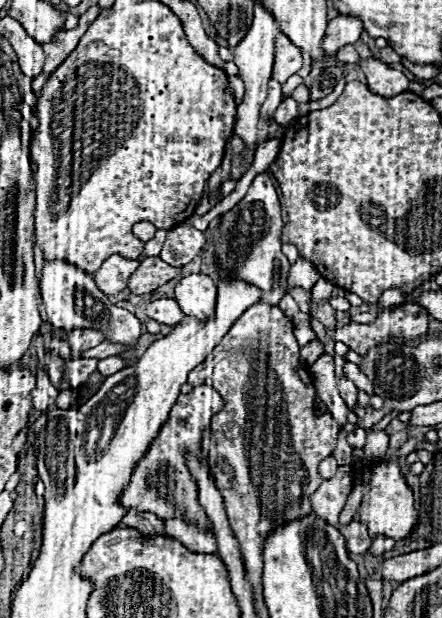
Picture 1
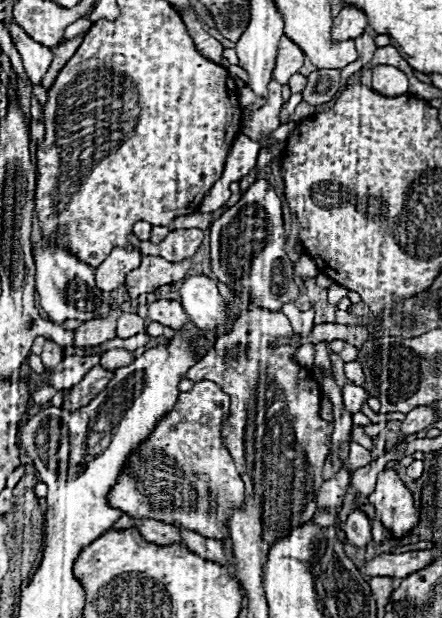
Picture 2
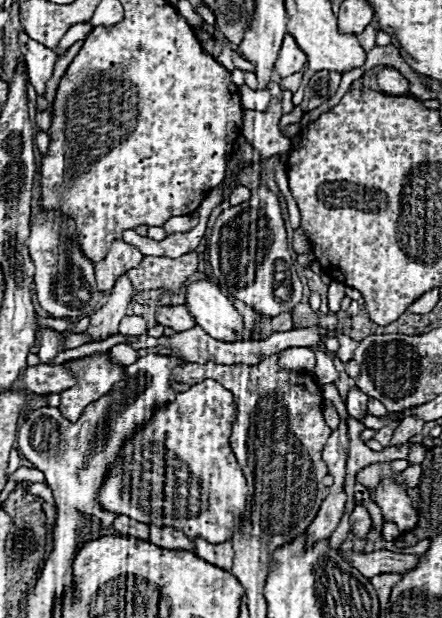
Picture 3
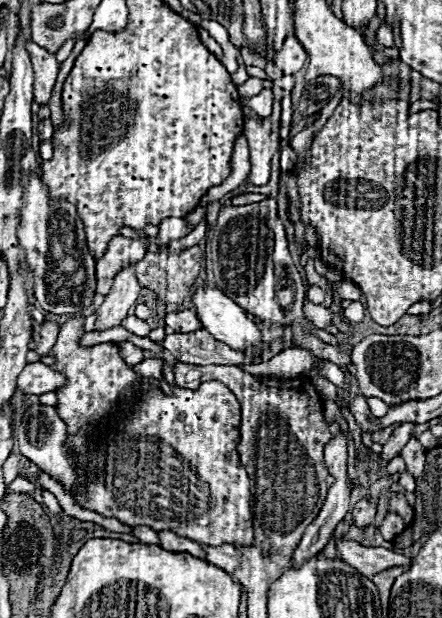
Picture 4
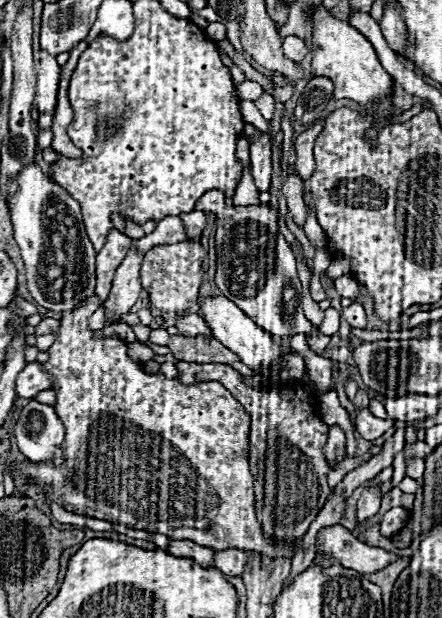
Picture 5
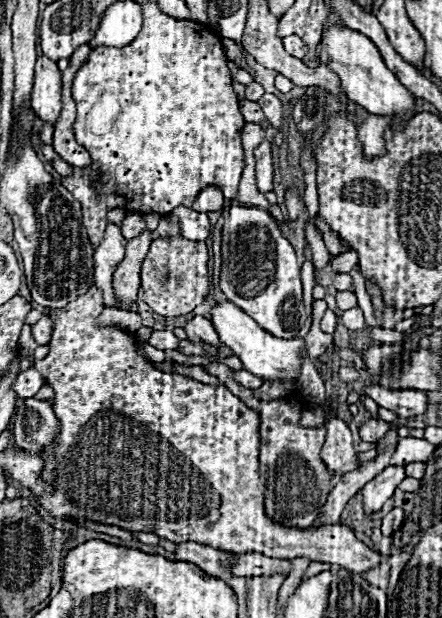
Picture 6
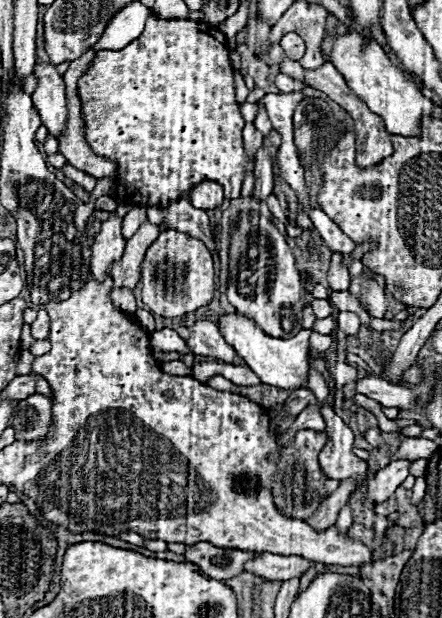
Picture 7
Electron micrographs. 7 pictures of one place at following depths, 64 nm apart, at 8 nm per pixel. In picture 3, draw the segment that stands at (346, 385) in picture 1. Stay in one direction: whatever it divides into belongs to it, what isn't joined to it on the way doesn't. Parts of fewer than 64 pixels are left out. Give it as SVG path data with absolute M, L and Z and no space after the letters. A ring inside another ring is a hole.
M350 388L348 390L348 396L346 396L346 410L352 418L360 420L366 412L366 402L368 402L368 396L360 390L360 388Z

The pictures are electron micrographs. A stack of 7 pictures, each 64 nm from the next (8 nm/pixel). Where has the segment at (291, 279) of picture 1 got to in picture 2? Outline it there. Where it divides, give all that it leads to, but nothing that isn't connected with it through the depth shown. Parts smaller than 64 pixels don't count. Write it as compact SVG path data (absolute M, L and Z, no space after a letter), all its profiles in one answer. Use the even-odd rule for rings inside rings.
M302 254L300 260L294 264L294 274L300 276L300 278L306 282L308 278L314 278L314 276L316 276L316 264L312 262L310 256Z

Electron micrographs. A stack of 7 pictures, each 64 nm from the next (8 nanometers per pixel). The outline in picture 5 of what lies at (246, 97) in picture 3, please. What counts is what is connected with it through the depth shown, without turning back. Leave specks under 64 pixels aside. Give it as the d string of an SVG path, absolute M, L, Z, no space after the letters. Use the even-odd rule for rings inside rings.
M264 92L258 100L254 100L254 104L260 110L260 114L266 116L266 120L272 120L272 116L274 116L274 98L272 98L272 94Z

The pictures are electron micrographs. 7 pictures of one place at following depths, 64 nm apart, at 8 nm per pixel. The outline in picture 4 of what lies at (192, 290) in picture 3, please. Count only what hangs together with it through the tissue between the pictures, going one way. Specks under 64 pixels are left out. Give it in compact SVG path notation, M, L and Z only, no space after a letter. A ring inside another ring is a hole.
M196 286L194 294L192 294L192 304L194 310L198 314L200 324L220 342L226 342L230 348L238 350L238 348L250 348L252 356L260 356L262 354L262 338L260 338L260 330L256 328L254 322L250 322L244 314L244 310L232 302L228 296L224 296L222 290L218 288L210 288L210 286Z

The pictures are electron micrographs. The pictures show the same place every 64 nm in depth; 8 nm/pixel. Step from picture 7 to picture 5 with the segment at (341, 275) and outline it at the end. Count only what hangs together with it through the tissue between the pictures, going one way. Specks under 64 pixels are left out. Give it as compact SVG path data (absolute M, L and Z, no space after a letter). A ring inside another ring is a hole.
M342 276L334 282L334 288L336 292L342 296L342 298L352 298L352 300L358 300L360 296L360 284L352 278L352 276Z

